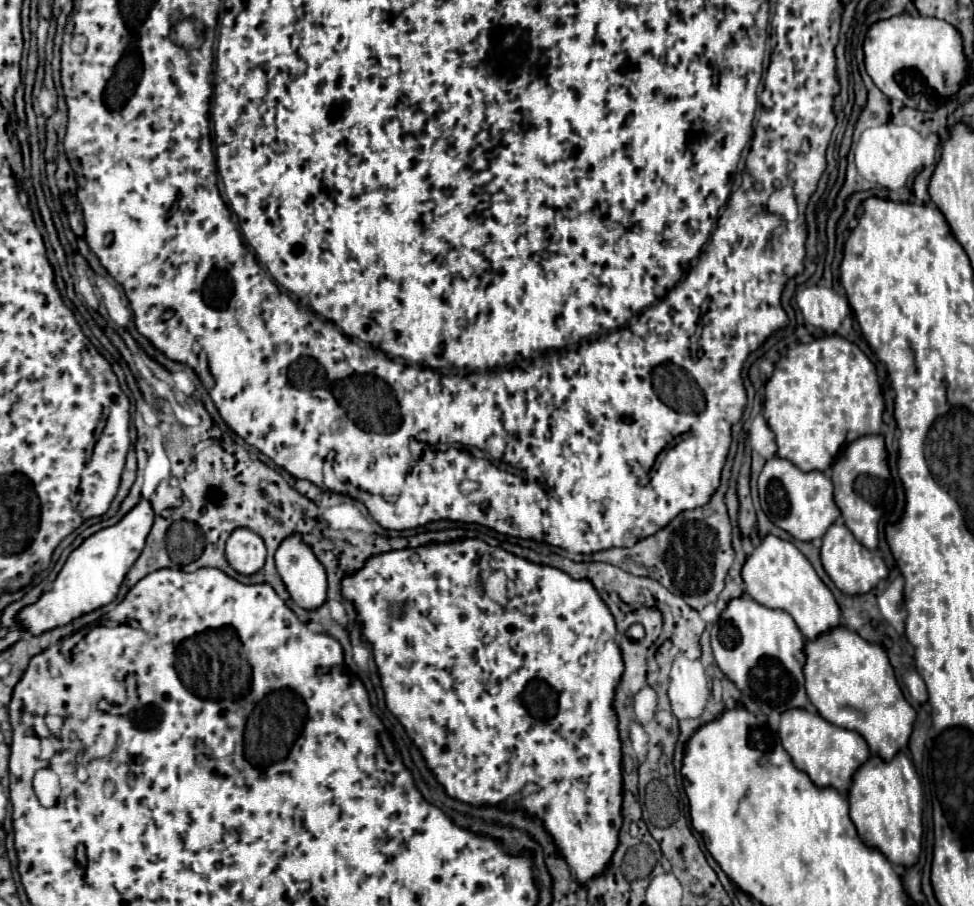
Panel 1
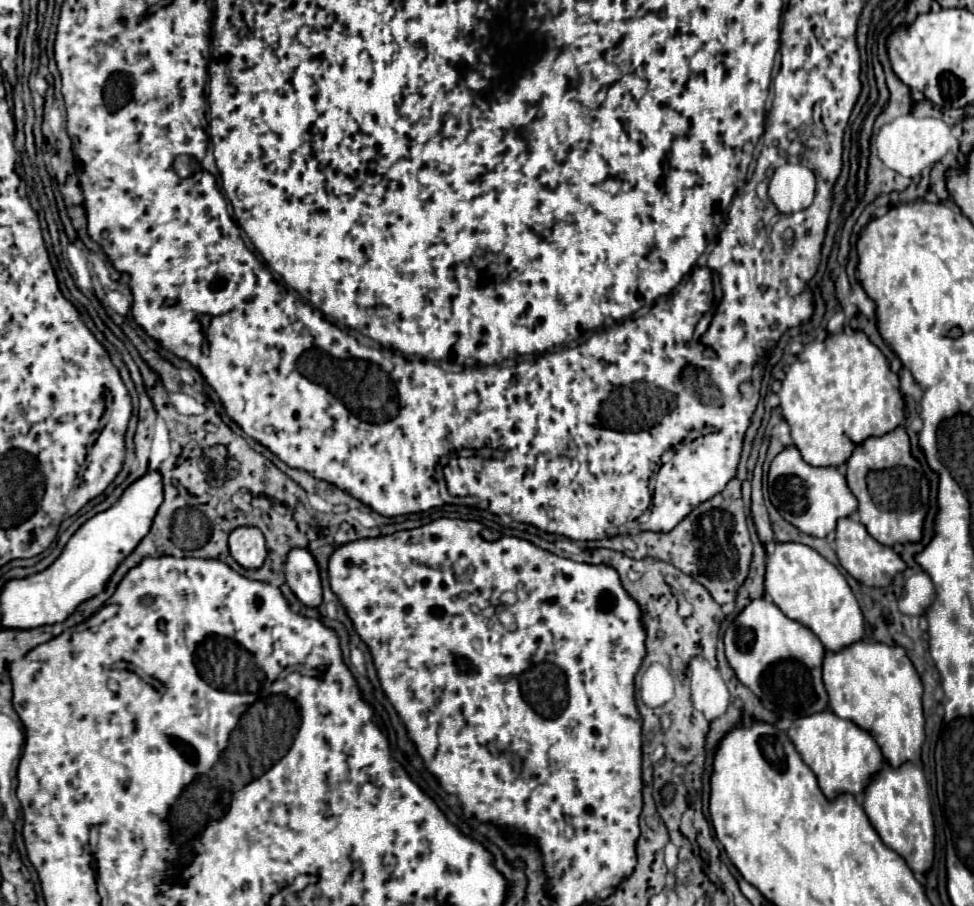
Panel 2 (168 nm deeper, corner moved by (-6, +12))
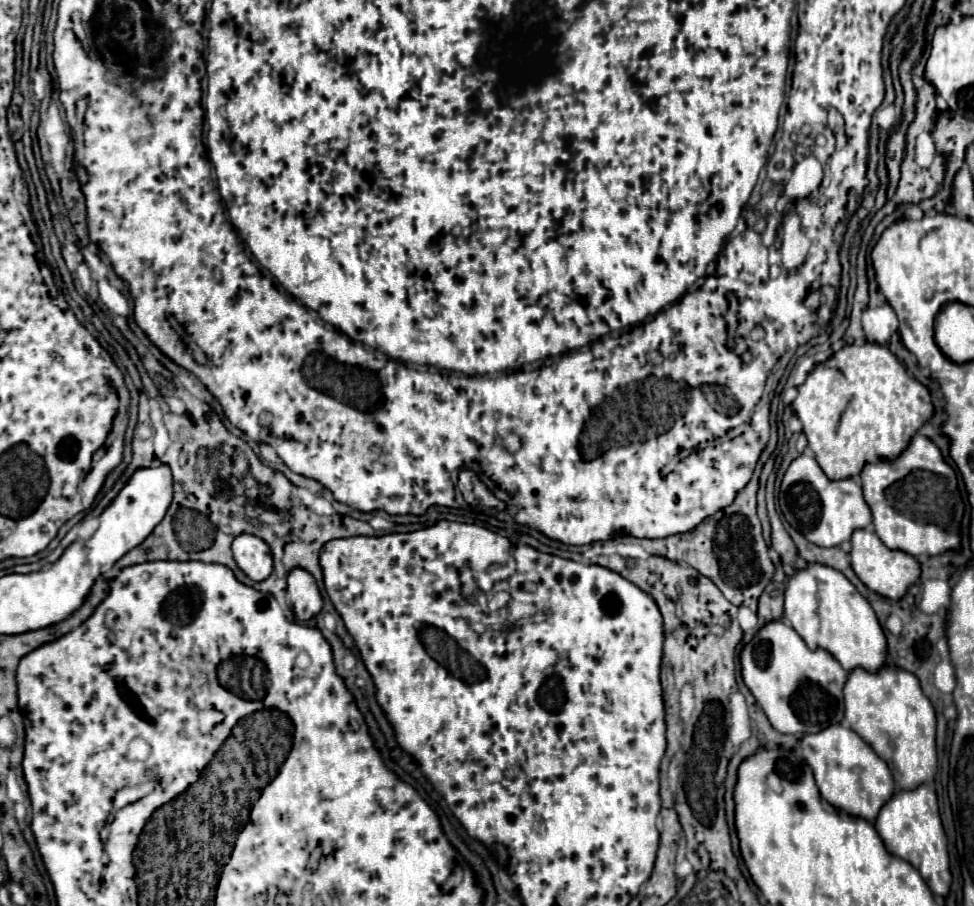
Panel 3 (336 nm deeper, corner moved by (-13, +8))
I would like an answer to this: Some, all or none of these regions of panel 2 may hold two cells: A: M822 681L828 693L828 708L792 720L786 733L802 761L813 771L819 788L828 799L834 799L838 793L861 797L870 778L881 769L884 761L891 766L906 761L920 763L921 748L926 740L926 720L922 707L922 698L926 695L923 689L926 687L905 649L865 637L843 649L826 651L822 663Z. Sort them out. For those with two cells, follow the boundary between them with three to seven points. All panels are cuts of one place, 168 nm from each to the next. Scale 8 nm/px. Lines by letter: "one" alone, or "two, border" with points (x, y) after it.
A: two, border (828, 708), (863, 728), (880, 748), (885, 760)

